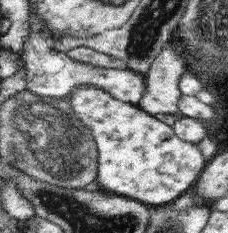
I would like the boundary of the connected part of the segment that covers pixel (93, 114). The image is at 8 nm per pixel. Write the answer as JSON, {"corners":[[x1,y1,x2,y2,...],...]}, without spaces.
{"corners":[[89,85,73,87,65,97,71,112,75,114,77,120,81,120,89,128,93,142,96,144,98,163,94,181,103,193,125,196,147,206,170,203,193,185,207,162,196,144,176,137,170,126,155,119,138,105,117,100,103,89,95,89]]}

